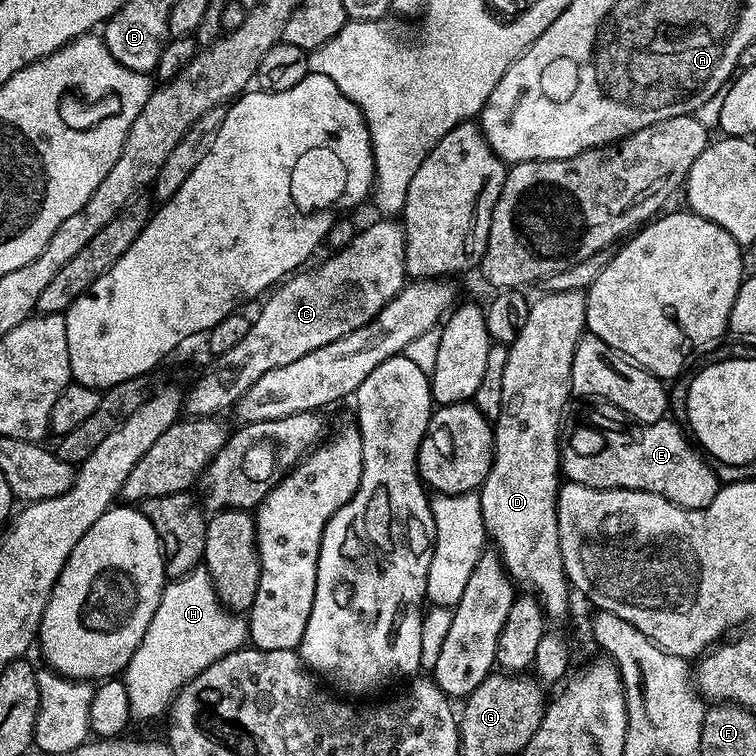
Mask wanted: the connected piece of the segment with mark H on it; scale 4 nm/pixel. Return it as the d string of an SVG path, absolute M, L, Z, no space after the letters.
M197 566L193 572L165 583L158 610L154 610L138 650L122 673L133 717L137 721L163 717L184 685L215 660L245 647L248 639L247 619L221 604L207 568Z

